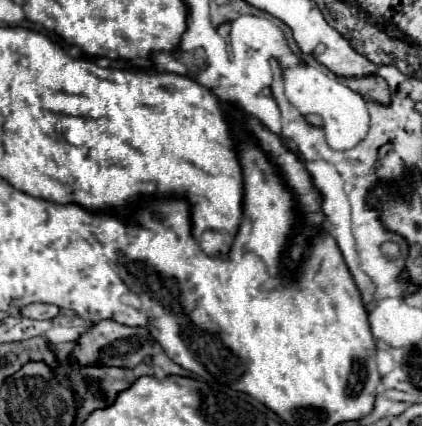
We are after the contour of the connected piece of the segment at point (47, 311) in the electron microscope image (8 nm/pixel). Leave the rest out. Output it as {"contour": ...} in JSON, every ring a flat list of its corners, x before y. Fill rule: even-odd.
{"contour":[[33,303,21,309,21,315,29,319,53,319,57,313,59,309,55,305,45,305,45,303]]}

